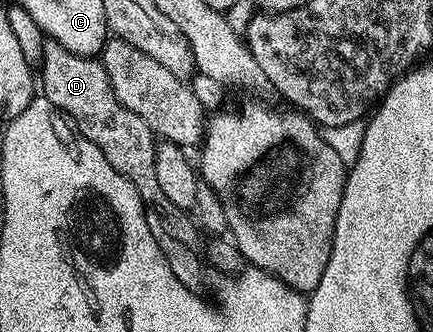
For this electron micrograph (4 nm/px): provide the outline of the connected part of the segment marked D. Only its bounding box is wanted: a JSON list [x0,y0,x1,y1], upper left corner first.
[40,42,158,186]

